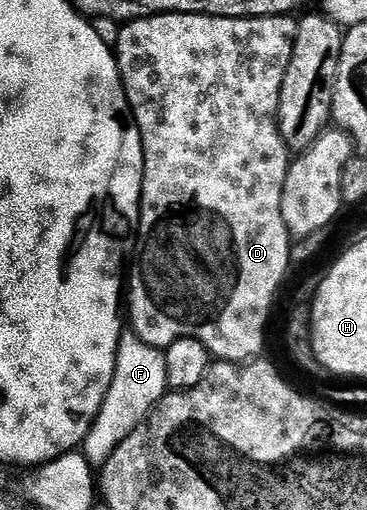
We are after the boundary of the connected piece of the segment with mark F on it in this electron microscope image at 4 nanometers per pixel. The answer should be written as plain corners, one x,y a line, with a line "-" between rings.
133,331
123,332
116,355
116,371
108,387
108,395
104,395
104,403
84,442
86,460
91,466
105,465
118,444
128,439
128,435
136,431
138,424
150,416
150,410
155,409
159,401
166,396
168,386
165,352
144,343
144,339
140,339

